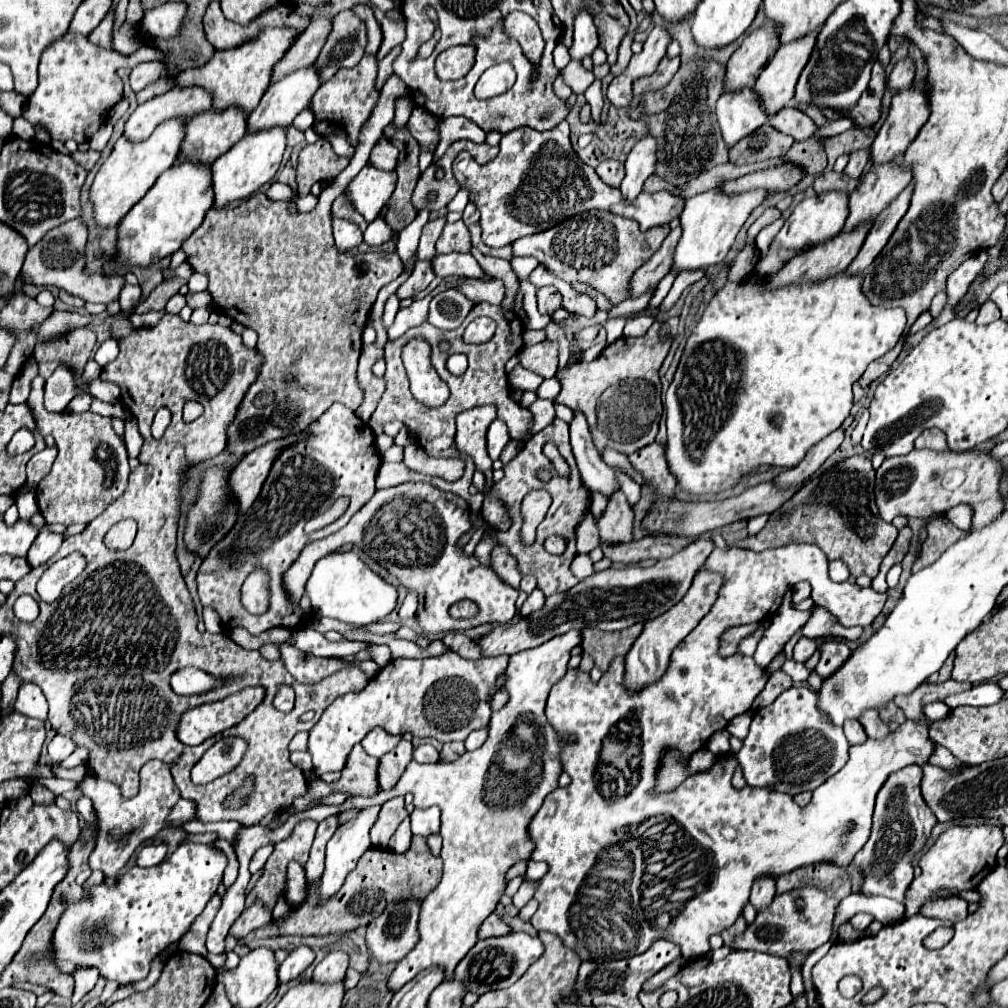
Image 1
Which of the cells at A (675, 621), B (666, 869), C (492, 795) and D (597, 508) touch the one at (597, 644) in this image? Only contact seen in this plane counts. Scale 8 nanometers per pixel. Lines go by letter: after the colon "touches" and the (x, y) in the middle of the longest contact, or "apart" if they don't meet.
A: touches (635, 639)
B: touches (612, 661)
C: touches (581, 637)
D: apart

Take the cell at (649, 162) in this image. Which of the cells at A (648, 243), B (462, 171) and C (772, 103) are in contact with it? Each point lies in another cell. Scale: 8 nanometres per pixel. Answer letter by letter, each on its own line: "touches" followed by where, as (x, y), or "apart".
A: apart
B: touches (628, 198)
C: apart

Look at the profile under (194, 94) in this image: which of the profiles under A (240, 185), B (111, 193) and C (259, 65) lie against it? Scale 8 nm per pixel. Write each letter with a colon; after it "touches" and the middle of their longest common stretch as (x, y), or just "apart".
A: apart
B: touches (154, 130)
C: touches (202, 89)

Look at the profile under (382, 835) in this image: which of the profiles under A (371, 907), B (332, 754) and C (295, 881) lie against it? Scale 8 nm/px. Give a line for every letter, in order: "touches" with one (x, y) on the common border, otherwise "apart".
A: touches (379, 847)
B: apart
C: apart

